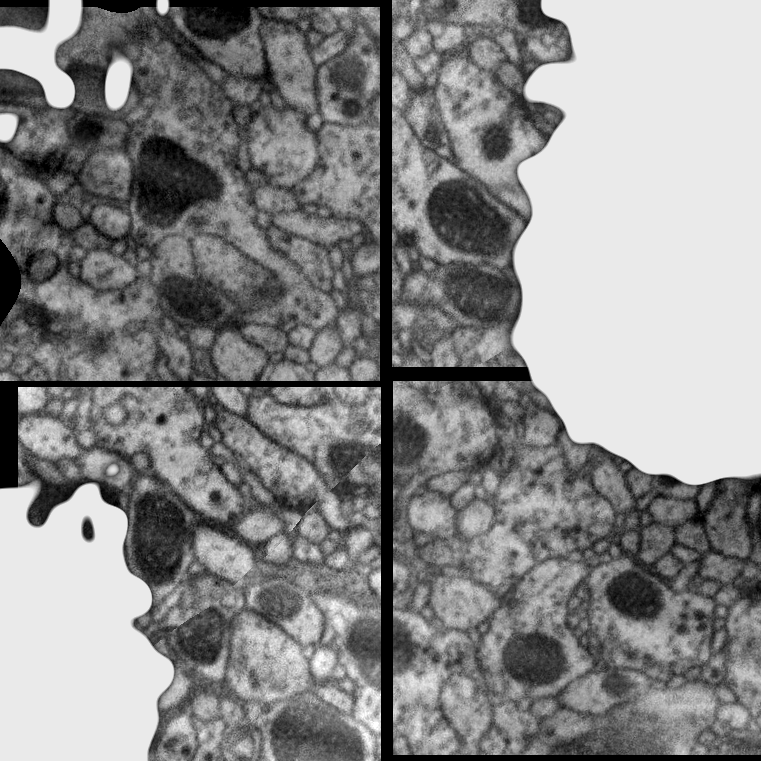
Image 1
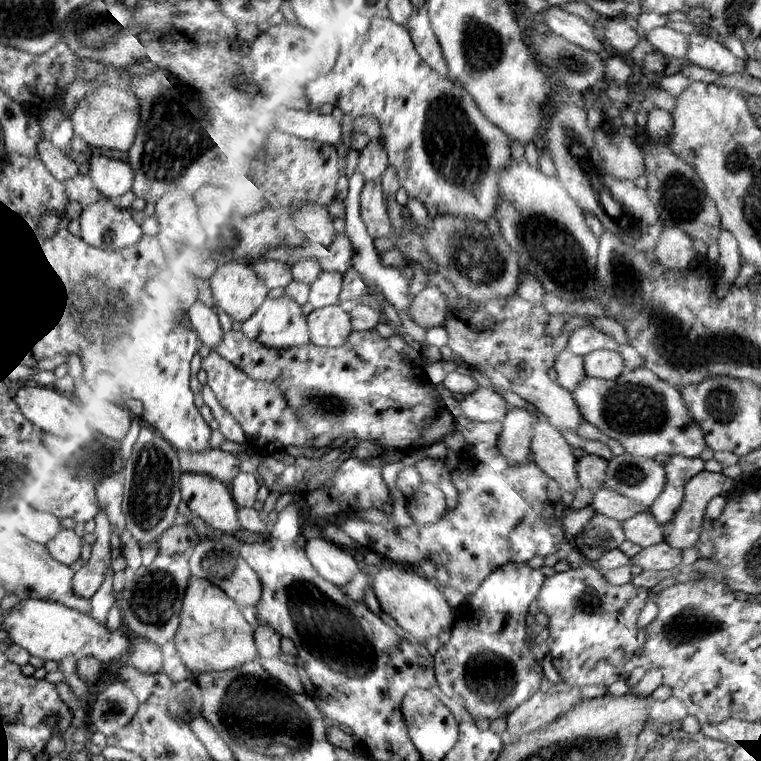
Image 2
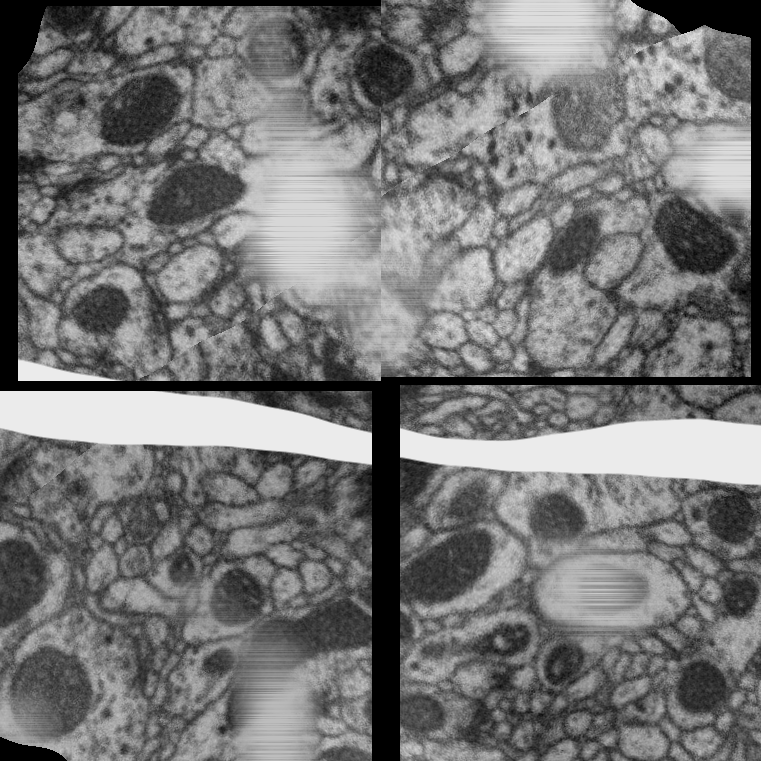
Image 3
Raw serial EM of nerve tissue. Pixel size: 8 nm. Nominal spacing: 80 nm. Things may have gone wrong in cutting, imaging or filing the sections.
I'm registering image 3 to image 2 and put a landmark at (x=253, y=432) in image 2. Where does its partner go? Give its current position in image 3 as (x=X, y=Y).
(x=382, y=207)

